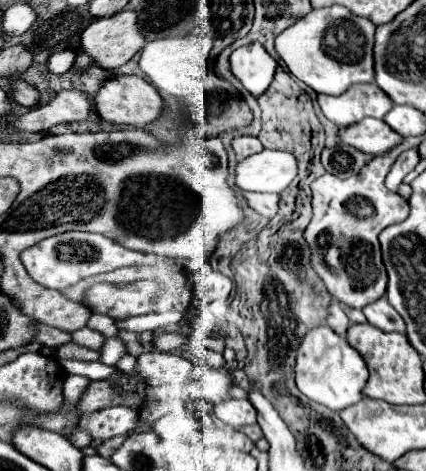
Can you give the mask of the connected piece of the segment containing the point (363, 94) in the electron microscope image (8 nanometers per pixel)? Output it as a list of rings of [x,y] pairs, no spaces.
[[[357,83],[337,97],[319,93],[317,103],[323,115],[337,127],[353,125],[363,117],[383,119],[383,115],[393,107],[393,101],[375,83]]]

